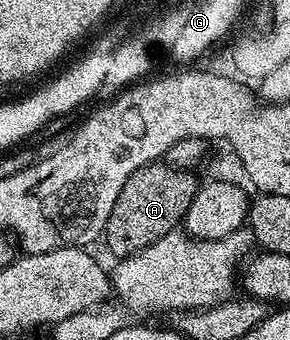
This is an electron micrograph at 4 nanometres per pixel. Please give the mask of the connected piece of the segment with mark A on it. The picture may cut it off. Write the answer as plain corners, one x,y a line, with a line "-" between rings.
165,163
145,165
128,175
128,183
120,187
116,207
112,207
112,215
108,215
104,230
104,242
115,253
115,258
125,259
144,251
144,247
175,232
183,224
200,184
199,178
193,176
195,174
191,170
178,169

